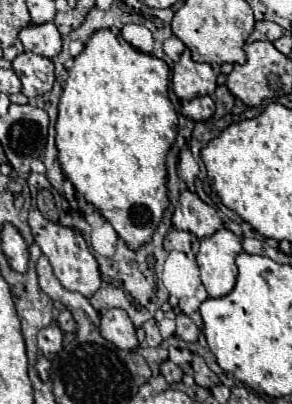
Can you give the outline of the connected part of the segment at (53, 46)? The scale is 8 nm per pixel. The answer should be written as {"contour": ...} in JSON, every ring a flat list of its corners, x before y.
{"contour":[[52,21,42,25,34,25,34,23,26,25,24,29,20,29,18,39,22,41,26,51,42,55,42,57,54,57,62,49,60,33]]}

